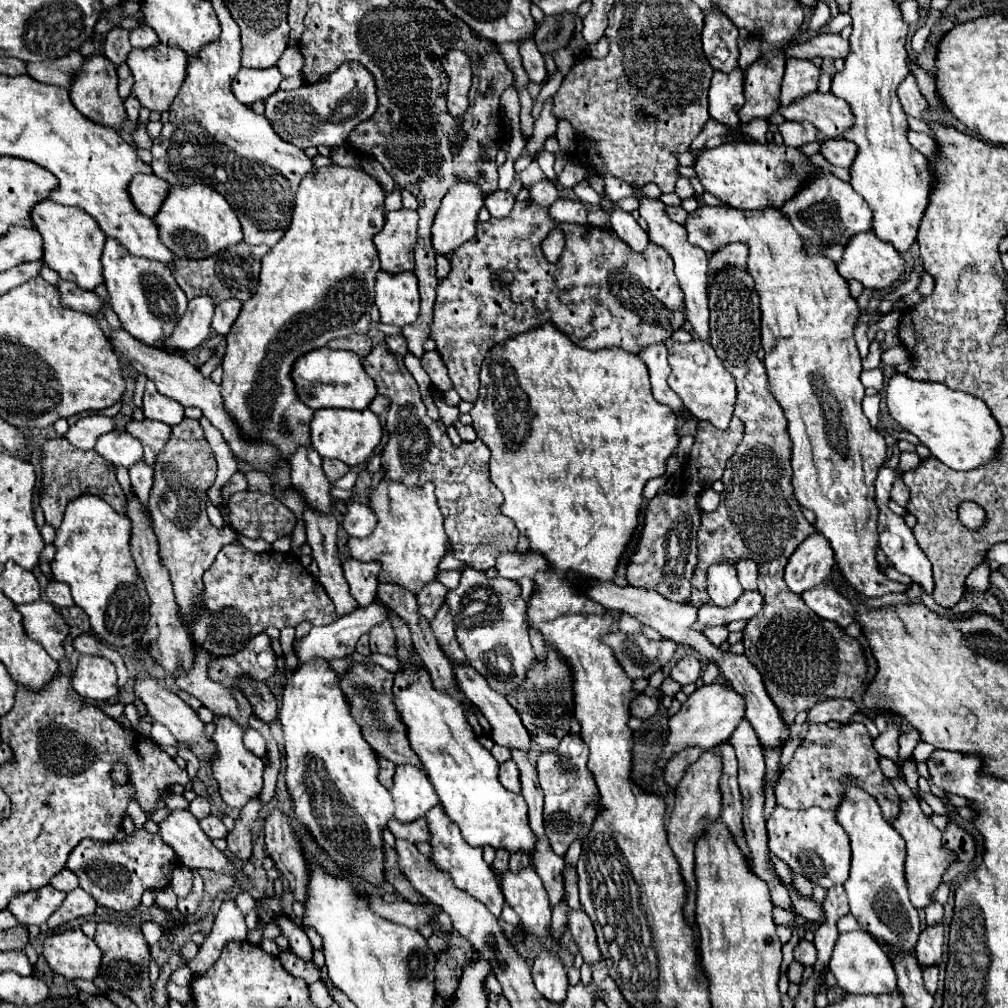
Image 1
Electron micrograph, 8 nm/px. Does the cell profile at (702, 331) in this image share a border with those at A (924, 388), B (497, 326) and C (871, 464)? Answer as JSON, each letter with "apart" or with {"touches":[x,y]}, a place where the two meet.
{"A":"apart","B":{"touches":[675,276]},"C":{"touches":[692,243]}}

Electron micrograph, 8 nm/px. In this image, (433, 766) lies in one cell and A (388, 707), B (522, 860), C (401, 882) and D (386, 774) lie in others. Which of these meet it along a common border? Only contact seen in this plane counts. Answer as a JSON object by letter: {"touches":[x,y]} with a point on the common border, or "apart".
{"A":{"touches":[404,724]},"B":{"touches":[521,852]},"C":"apart","D":"apart"}

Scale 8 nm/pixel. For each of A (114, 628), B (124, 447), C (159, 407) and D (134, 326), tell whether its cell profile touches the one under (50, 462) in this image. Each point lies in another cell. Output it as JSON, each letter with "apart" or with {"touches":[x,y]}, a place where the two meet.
{"A":{"touches":[91,495]},"B":{"touches":[105,458]},"C":"apart","D":"apart"}

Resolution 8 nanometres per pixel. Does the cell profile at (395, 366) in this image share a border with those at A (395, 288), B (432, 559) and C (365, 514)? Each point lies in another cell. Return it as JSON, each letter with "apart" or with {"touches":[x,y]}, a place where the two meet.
{"A":"apart","B":{"touches":[438,506]},"C":"apart"}

